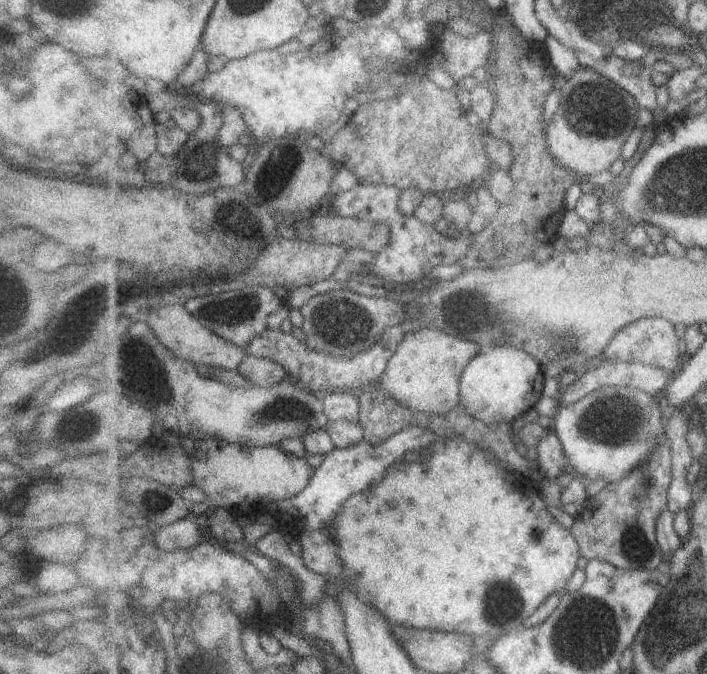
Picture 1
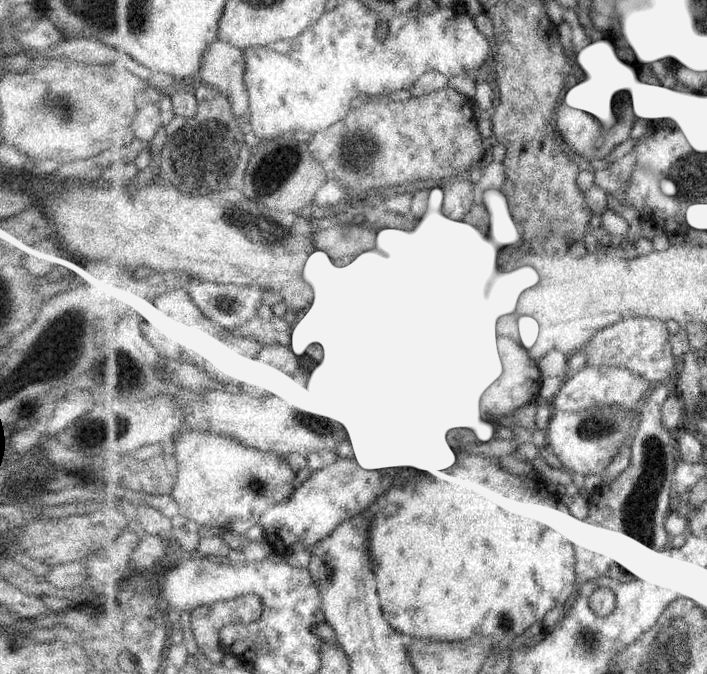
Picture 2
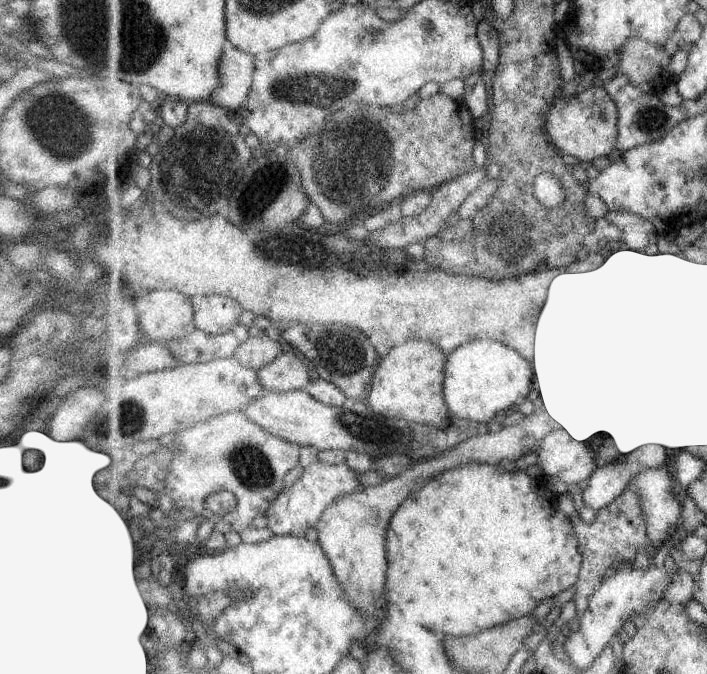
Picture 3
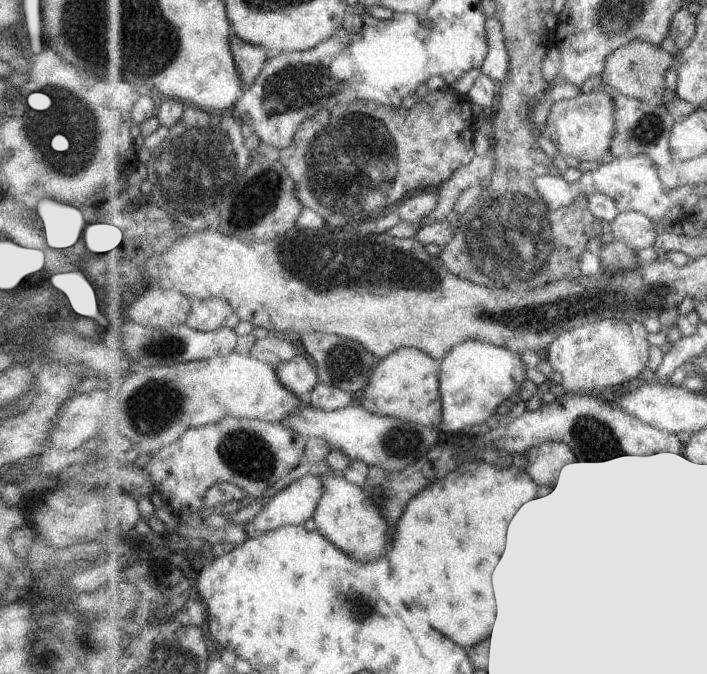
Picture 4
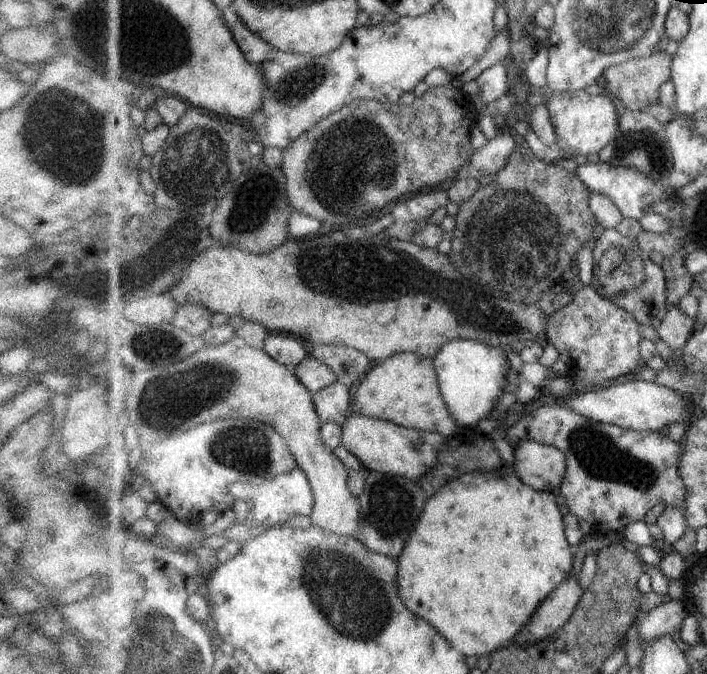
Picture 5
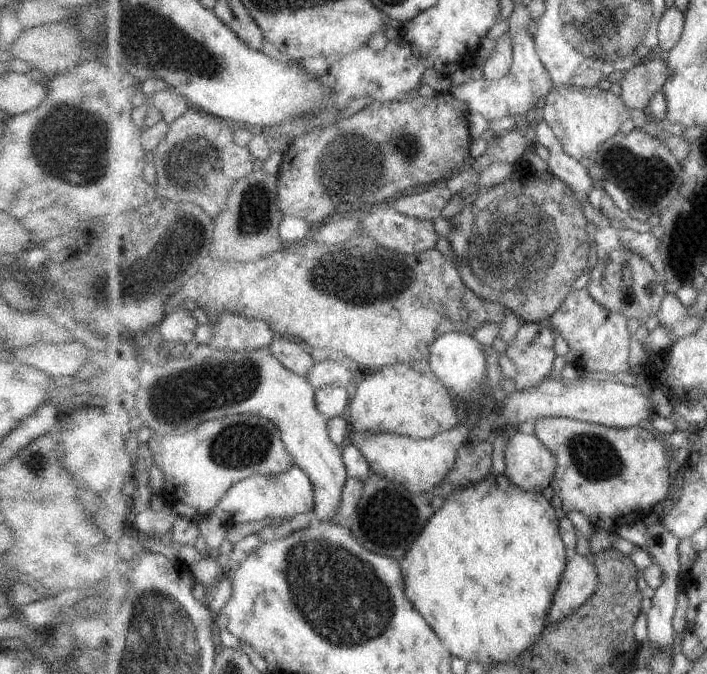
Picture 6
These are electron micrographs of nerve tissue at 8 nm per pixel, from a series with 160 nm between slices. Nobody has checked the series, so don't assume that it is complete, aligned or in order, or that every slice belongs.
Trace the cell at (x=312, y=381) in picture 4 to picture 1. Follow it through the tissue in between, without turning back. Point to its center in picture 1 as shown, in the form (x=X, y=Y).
(x=263, y=373)

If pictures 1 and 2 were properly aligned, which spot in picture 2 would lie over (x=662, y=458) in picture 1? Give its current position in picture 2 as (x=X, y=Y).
(x=665, y=451)

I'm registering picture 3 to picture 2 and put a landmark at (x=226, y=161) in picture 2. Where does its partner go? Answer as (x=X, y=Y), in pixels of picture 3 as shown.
(x=221, y=171)

